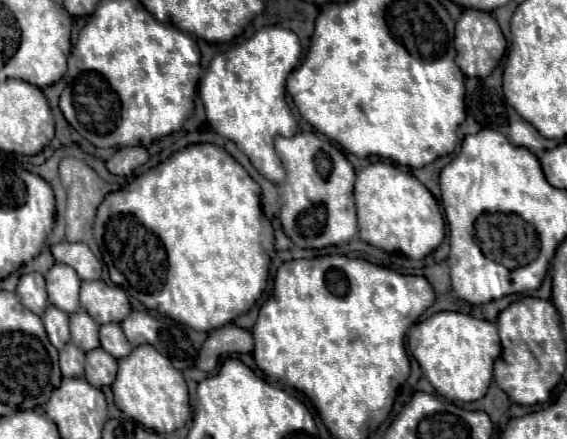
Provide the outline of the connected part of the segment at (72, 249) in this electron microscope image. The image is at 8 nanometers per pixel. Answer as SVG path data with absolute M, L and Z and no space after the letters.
M62 241L62 243L52 245L52 255L54 255L56 263L64 263L64 265L70 265L72 269L76 269L76 273L82 281L100 279L102 265L96 259L96 255L88 249L88 245Z

